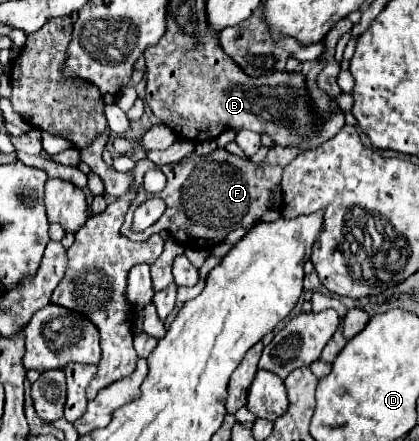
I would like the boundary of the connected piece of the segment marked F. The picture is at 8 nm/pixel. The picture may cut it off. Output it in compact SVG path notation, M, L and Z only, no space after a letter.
M110 130L104 131L98 136L98 139L88 147L88 151L80 151L82 153L82 161L102 177L104 185L106 185L106 194L112 196L122 196L128 193L126 189L134 183L136 185L136 197L130 203L126 213L126 221L122 225L122 233L133 241L145 241L166 229L176 241L188 245L188 243L196 243L202 249L210 249L218 243L222 243L222 239L238 229L252 229L256 223L262 221L262 215L276 211L276 203L274 203L274 187L278 187L282 183L282 167L280 165L264 165L264 163L254 163L254 169L248 169L248 159L236 157L232 153L228 153L226 149L214 149L208 155L196 155L190 153L186 155L182 161L176 161L172 165L164 165L162 171L168 177L168 185L162 193L152 195L152 197L160 197L166 203L166 211L160 217L158 223L150 225L144 232L132 232L134 209L144 203L150 193L144 191L142 187L142 177L148 169L154 169L156 165L152 165L150 159L138 161L136 167L132 169L132 173L121 173L110 169L103 157L103 150L108 141Z

